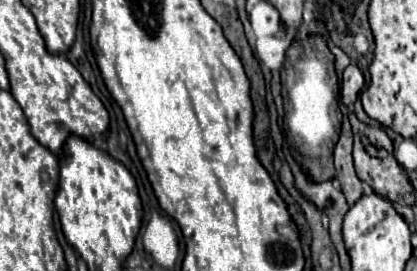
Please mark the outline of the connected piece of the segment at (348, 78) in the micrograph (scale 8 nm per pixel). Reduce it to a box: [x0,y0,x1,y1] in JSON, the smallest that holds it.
[341,64,365,106]

